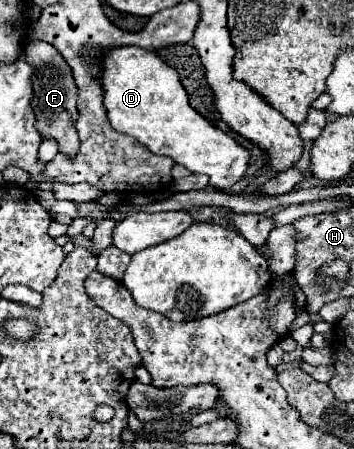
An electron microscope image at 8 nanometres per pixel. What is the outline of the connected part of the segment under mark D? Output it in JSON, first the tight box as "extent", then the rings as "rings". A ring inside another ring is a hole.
{"extent":[99,45,251,191],"rings":[[[135,45],[115,47],[105,51],[101,61],[103,71],[99,83],[103,89],[103,105],[115,131],[135,137],[151,153],[171,157],[191,173],[209,175],[215,189],[223,191],[243,177],[251,157],[249,151],[189,105],[177,71],[163,63],[153,51]]]}

